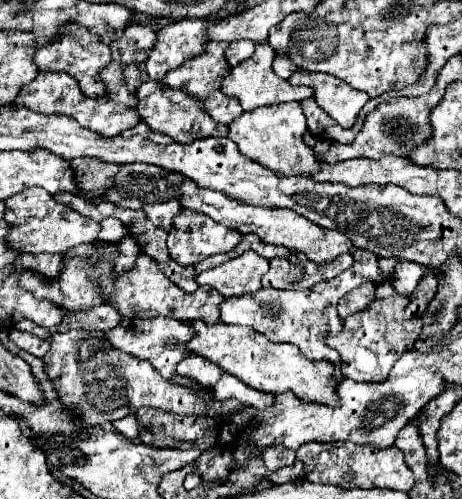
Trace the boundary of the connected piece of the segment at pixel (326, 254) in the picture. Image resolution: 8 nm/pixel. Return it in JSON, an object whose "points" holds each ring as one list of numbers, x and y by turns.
{"points":[[182,178,180,204,184,208,188,208,188,210,202,212,202,214,210,216,214,222,220,222,220,224,224,224,224,226,228,226,228,228,232,228,232,230,236,230,240,234,254,232,266,244,296,248,296,250,304,252,316,264,330,262,338,254,350,252,354,248,352,242,344,234,340,234,338,230,322,228,322,226,318,226,318,224,302,218,294,210,288,210,288,208,268,208,268,206,250,206,246,202,228,198,228,194,220,194,216,190,204,190,204,188,196,186,196,182,192,182,190,178]]}

